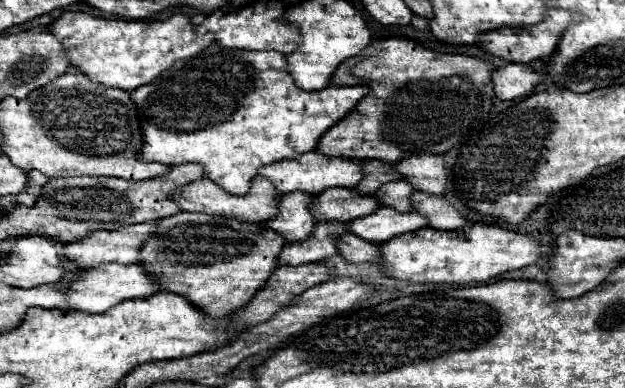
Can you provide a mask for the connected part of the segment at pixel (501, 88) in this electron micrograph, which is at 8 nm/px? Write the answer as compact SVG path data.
M543 61L531 63L509 63L491 73L495 97L501 101L511 101L529 93L545 75Z

